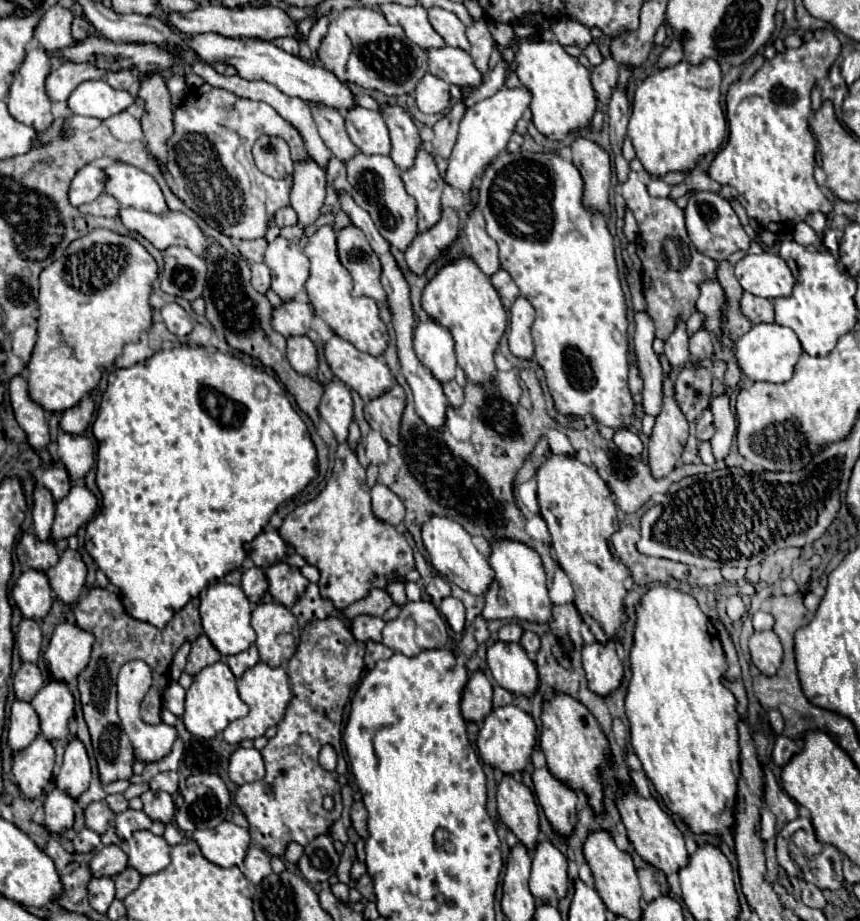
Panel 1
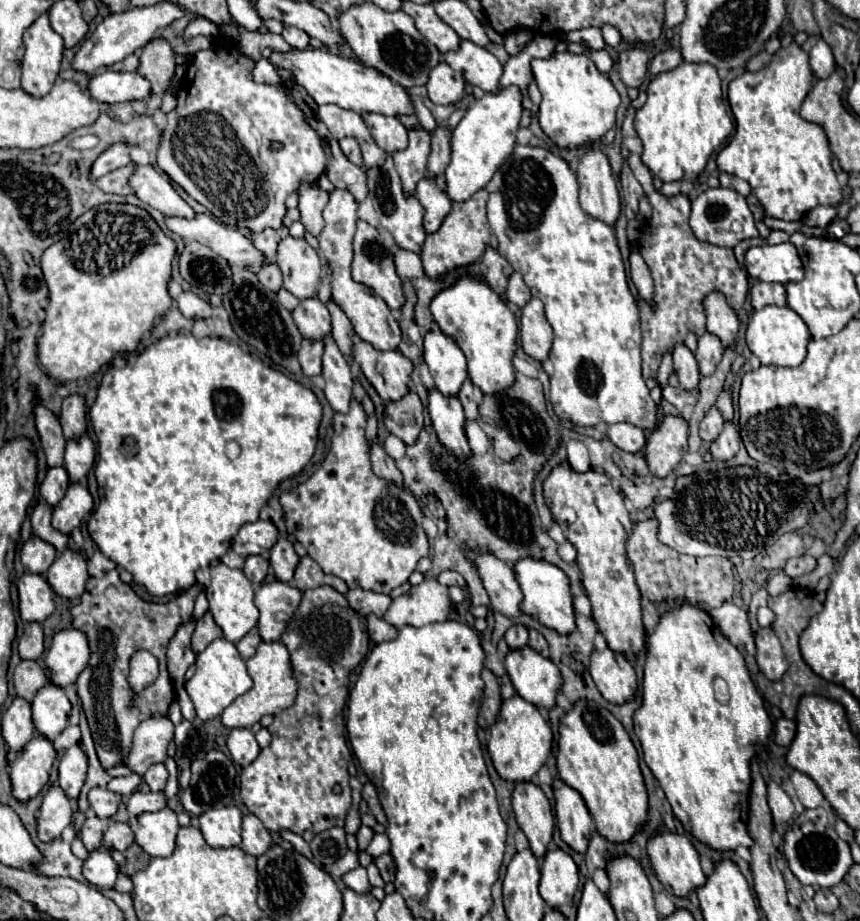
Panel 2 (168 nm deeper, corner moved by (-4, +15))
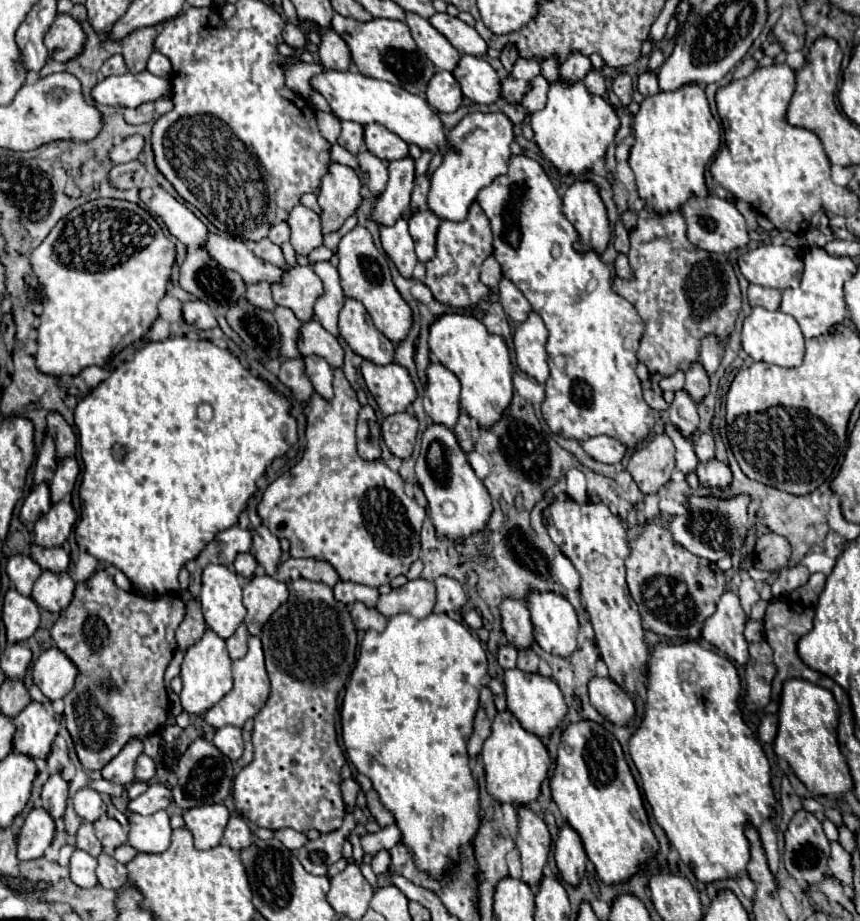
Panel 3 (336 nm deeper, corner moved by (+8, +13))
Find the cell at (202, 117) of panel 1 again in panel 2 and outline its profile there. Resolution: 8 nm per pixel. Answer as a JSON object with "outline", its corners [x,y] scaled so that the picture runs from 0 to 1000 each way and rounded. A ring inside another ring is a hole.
{"outline":[[[249,45],[249,51],[242,55],[230,55],[221,64],[214,81],[216,107],[195,123],[195,136],[184,157],[184,179],[202,199],[207,199],[233,223],[244,227],[244,231],[249,231],[258,242],[302,253],[312,246],[328,246],[333,214],[351,199],[372,194],[372,190],[379,186],[379,166],[370,144],[356,129],[351,131],[351,121],[323,92],[293,88],[293,71],[298,71],[298,66],[284,62],[284,58],[279,58],[277,49],[270,45]],[[316,155],[326,155],[328,160],[316,164]]]}

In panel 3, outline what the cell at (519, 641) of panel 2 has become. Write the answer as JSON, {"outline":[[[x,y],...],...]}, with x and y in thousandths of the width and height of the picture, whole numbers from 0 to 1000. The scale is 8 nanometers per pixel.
{"outline":[[[581,700],[579,702],[579,720],[584,726],[593,726],[593,724],[600,724],[600,702],[598,700]]]}

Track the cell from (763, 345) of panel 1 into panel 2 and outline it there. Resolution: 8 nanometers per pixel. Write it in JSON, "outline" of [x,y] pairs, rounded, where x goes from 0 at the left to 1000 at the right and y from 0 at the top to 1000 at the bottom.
{"outline":[[[893,331],[884,338],[877,338],[867,357],[867,372],[872,381],[886,392],[886,396],[928,398],[937,388],[937,375],[942,368],[944,364],[933,344],[921,336],[905,331]]]}

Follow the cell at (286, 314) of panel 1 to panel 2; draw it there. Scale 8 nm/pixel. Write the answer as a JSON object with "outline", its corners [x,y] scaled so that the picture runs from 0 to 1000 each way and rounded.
{"outline":[[[367,322],[349,327],[349,331],[340,338],[340,344],[353,368],[374,370],[379,364],[386,362],[384,340],[379,331],[372,329]]]}

